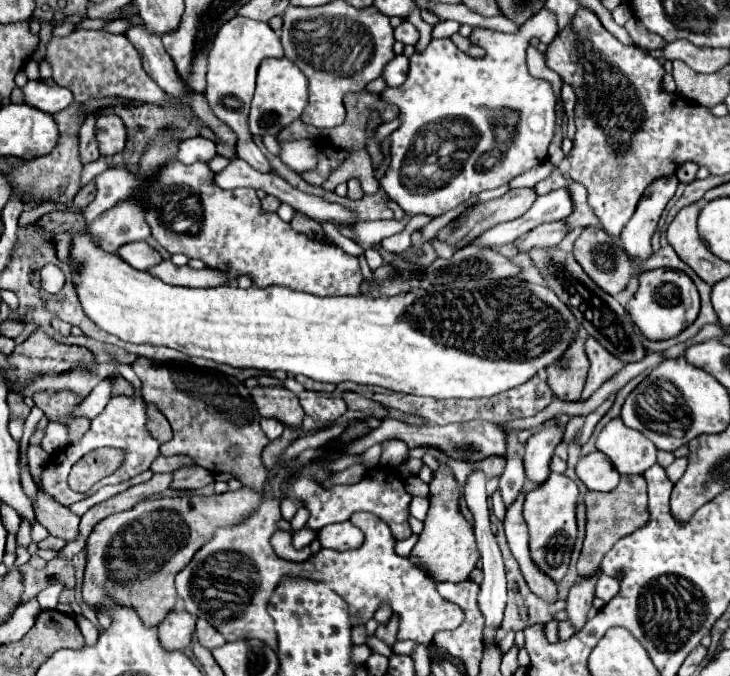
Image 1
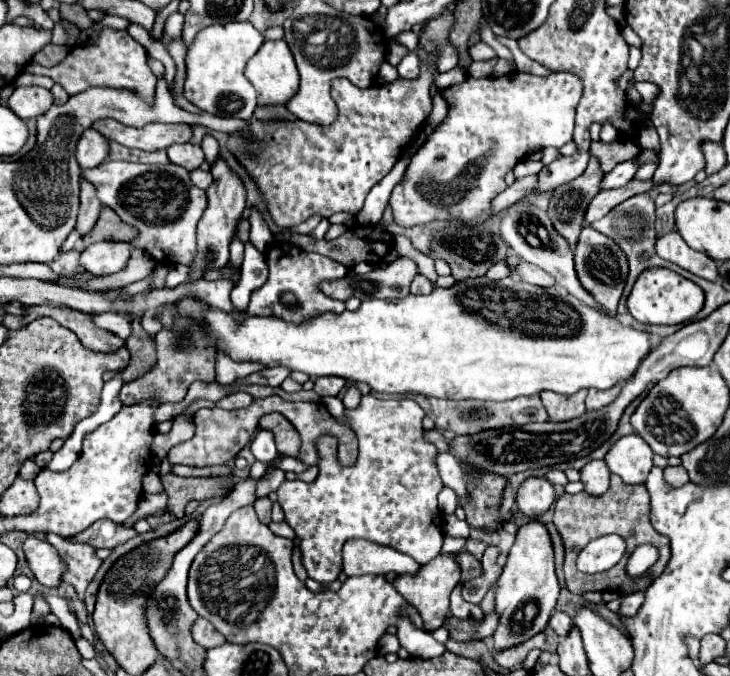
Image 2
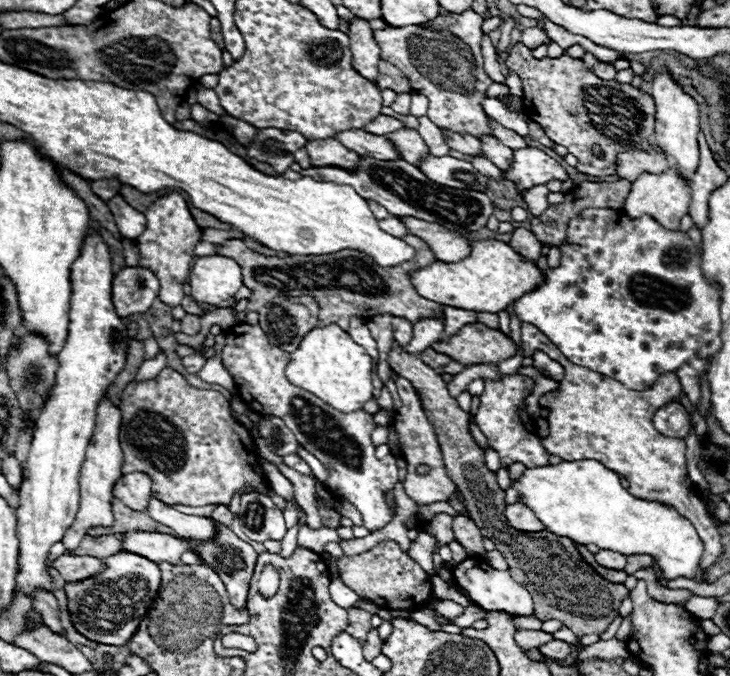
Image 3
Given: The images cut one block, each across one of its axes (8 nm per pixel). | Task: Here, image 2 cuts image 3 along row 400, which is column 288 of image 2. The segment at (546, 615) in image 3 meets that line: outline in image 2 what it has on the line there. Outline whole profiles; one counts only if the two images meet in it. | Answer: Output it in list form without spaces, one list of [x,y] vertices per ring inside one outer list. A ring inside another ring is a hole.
[[[274,412],[274,414],[262,416],[262,418],[260,418],[260,428],[262,428],[262,430],[270,430],[270,432],[274,434],[278,454],[282,454],[282,456],[292,456],[292,458],[298,456],[300,438],[298,438],[298,434],[296,434],[296,428],[294,428],[282,414],[276,414],[276,412]]]

